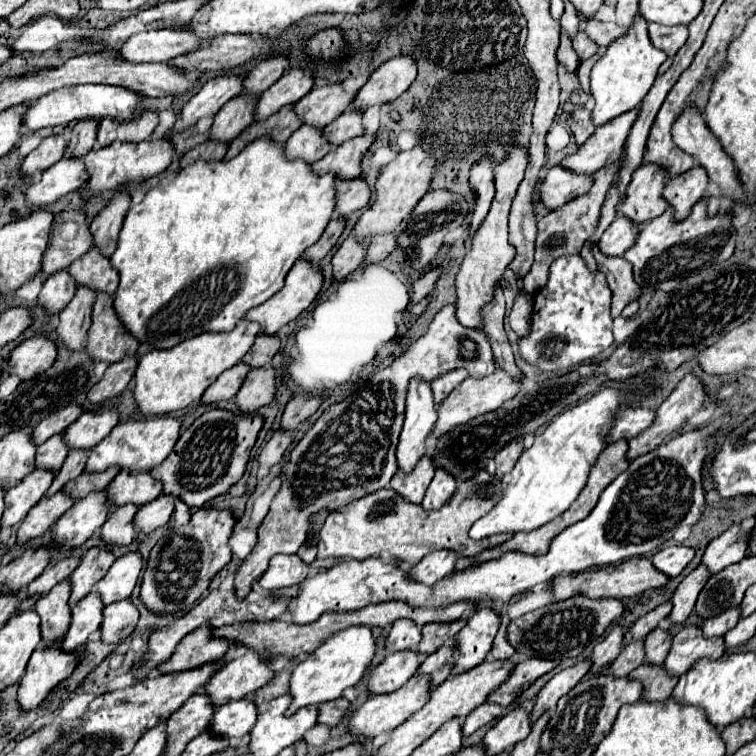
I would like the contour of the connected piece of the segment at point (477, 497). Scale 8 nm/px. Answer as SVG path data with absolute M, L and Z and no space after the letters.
M491 479L489 483L465 481L457 487L455 495L439 509L439 511L423 511L421 505L411 505L391 489L379 489L379 493L365 495L345 509L335 509L327 515L323 529L319 529L319 559L325 557L341 557L341 559L367 559L373 555L385 555L395 561L405 561L409 565L419 563L427 553L435 549L455 549L459 557L477 555L485 549L493 549L511 535L493 535L483 541L473 541L467 533L471 525L483 517L499 499L505 485L499 479Z

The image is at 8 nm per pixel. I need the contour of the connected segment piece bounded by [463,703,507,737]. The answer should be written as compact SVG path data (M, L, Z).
M483 703L479 705L477 709L473 709L473 713L469 713L465 717L465 723L463 723L463 737L469 737L473 731L477 731L479 727L499 719L501 715L505 715L507 709L501 707L501 705L495 705L495 703Z

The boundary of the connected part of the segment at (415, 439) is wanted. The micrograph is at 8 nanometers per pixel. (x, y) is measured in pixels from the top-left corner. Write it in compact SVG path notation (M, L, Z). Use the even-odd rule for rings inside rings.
M413 379L407 393L405 425L397 445L397 467L403 473L411 473L417 461L425 455L425 441L437 423L437 409L433 403L431 387Z

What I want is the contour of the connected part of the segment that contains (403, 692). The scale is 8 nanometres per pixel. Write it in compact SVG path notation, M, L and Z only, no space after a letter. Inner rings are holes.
M413 675L401 689L397 689L391 695L375 695L371 699L367 699L363 705L357 707L357 711L351 715L349 719L349 733L355 739L373 739L389 729L395 729L399 723L403 723L405 719L409 719L415 711L419 711L427 699L429 699L429 677L423 675Z

